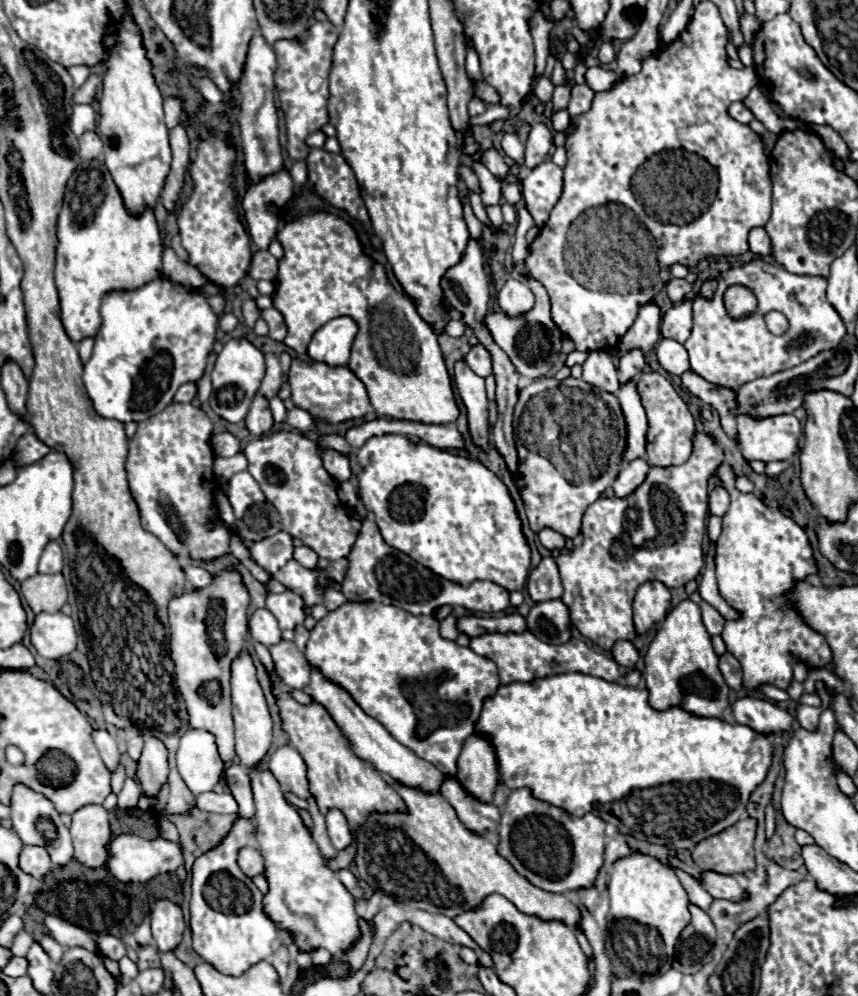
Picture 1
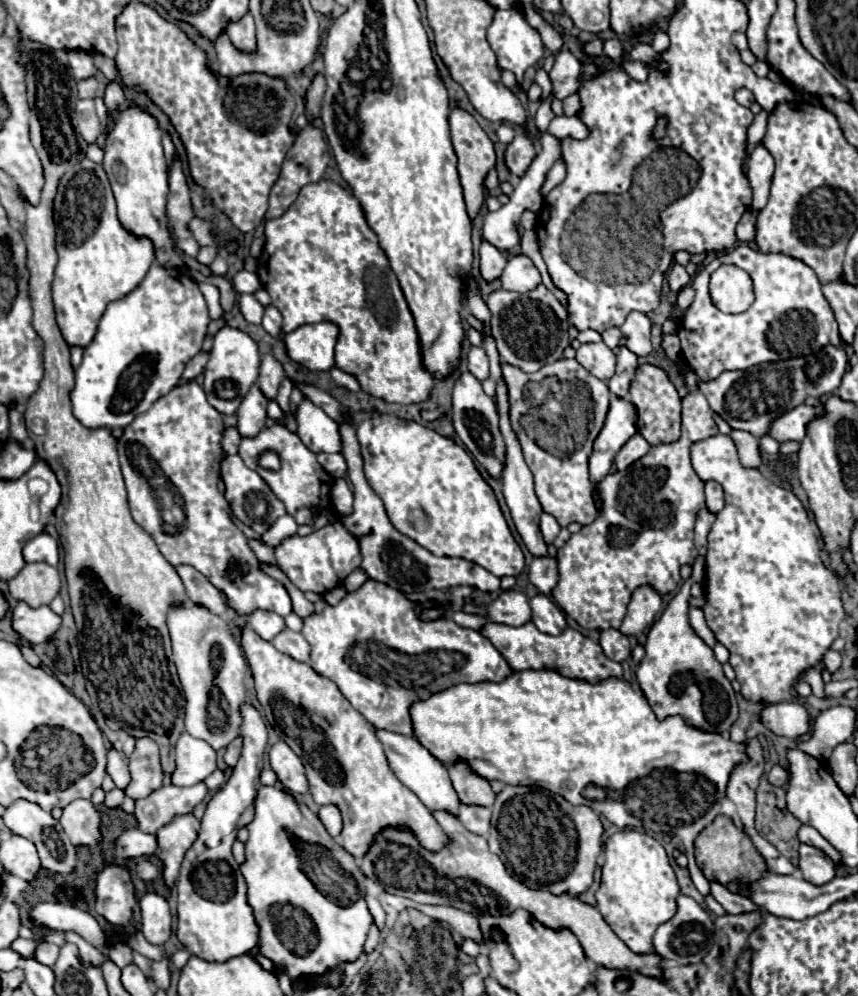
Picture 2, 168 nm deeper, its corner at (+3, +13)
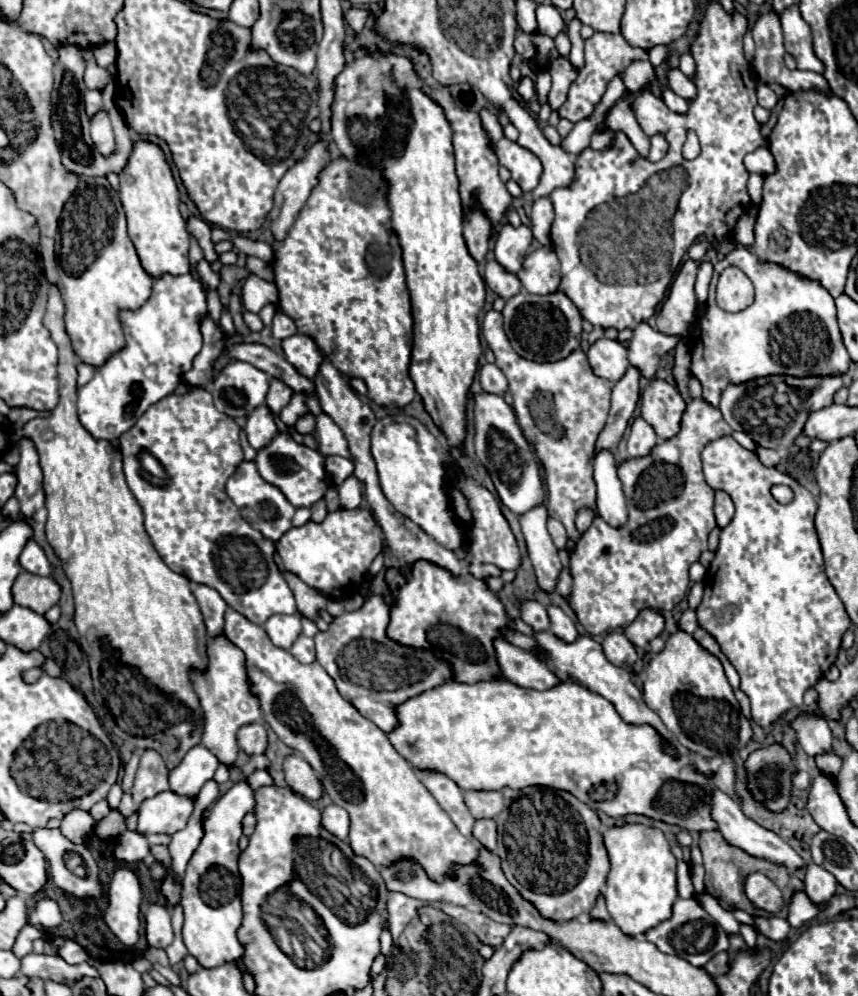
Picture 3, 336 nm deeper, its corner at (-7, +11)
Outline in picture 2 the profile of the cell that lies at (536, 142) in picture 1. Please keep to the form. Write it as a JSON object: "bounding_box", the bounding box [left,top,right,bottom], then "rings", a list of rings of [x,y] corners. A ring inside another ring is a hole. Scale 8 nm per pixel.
{"bounding_box":[505,134,537,176],"rings":[[[517,134],[515,140],[505,150],[505,162],[511,174],[521,176],[527,170],[527,166],[533,162],[535,154],[537,154],[535,142],[527,134]]]}

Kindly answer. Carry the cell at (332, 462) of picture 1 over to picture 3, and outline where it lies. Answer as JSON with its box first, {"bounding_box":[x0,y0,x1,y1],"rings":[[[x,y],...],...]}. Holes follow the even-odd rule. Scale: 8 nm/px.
{"bounding_box":[325,456,353,484],"rings":[[[327,456],[325,466],[333,484],[341,484],[345,478],[353,474],[353,462],[343,456]]]}

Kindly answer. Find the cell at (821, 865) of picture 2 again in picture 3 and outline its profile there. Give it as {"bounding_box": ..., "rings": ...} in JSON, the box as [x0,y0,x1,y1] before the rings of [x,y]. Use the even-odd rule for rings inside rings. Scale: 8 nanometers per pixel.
{"bounding_box":[805,862,837,904],"rings":[[[811,862],[807,866],[807,876],[805,876],[805,894],[811,898],[811,902],[823,904],[835,894],[835,890],[837,890],[835,876]]]}

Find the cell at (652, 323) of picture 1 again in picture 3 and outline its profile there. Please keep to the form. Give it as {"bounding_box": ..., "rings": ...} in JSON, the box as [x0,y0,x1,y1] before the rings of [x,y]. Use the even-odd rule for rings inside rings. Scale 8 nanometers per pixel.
{"bounding_box":[629,322,679,380],"rings":[[[641,322],[633,330],[633,338],[629,342],[629,362],[641,372],[643,378],[651,380],[655,378],[661,356],[671,350],[677,342],[679,338],[661,334],[647,322]]]}

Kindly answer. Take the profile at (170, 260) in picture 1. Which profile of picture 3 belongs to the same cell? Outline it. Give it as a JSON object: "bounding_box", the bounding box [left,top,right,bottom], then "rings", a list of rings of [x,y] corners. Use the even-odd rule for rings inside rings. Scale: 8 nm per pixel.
{"bounding_box":[187,218,217,262],"rings":[[[189,218],[187,222],[187,228],[189,232],[199,240],[199,246],[203,248],[203,254],[205,254],[205,260],[207,262],[215,262],[217,260],[217,254],[213,250],[213,242],[211,242],[211,228],[205,220],[199,220],[199,218]]]}

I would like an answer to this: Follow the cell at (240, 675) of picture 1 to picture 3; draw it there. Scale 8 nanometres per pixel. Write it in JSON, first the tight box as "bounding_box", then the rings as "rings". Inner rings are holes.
{"bounding_box":[183,780,253,968],"rings":[[[245,780],[237,782],[225,796],[221,796],[213,804],[209,818],[203,822],[205,836],[191,856],[191,862],[187,864],[187,874],[183,876],[183,942],[189,954],[203,968],[217,968],[227,962],[237,962],[243,956],[243,946],[237,940],[237,928],[241,926],[243,918],[239,898],[241,876],[237,870],[237,858],[241,850],[237,846],[237,840],[241,836],[241,820],[247,812],[253,812],[253,808],[253,790]]]}

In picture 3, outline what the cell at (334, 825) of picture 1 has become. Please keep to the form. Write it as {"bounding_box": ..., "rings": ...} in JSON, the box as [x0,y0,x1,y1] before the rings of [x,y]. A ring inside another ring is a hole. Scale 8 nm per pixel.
{"bounding_box":[323,806,349,840],"rings":[[[327,806],[323,810],[323,826],[335,834],[339,840],[347,840],[347,832],[349,832],[349,814],[341,808],[341,806]]]}

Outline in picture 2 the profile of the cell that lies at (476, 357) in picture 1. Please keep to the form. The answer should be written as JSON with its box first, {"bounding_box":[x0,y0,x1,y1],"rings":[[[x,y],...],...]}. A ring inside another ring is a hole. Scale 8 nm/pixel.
{"bounding_box":[467,346,489,380],"rings":[[[471,346],[467,354],[467,364],[469,364],[469,370],[477,376],[477,380],[489,378],[489,360],[481,346]]]}

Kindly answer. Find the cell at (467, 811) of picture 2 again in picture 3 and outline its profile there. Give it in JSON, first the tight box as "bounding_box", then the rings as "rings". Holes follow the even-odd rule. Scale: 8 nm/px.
{"bounding_box":[473,820,497,852],"rings":[[[477,820],[473,828],[473,838],[487,850],[495,852],[497,848],[497,828],[493,820]]]}

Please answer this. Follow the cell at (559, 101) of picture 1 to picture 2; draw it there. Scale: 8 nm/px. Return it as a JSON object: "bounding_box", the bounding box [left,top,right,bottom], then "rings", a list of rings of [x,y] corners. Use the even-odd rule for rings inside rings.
{"bounding_box":[535,94,555,132],"rings":[[[549,94],[545,100],[541,100],[541,106],[539,106],[537,114],[535,114],[535,122],[537,122],[537,128],[539,128],[541,132],[545,132],[547,126],[549,126],[549,122],[555,118],[555,114],[553,114],[553,110],[551,110],[551,102],[553,102],[553,100],[555,100],[553,94]]]}

